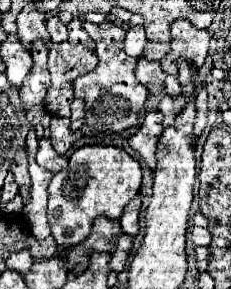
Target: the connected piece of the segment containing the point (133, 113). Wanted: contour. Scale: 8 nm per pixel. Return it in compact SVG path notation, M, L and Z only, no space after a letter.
M107 20L101 24L83 22L83 28L95 42L95 52L99 56L99 66L75 80L75 98L81 98L87 108L85 116L87 126L93 130L113 130L113 132L135 126L147 100L147 88L135 78L137 60L127 56L123 50L125 30Z

